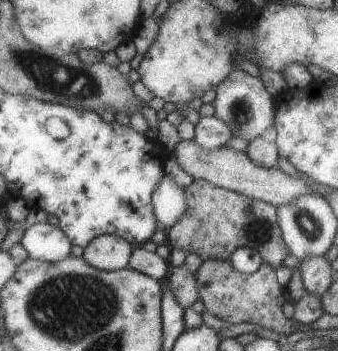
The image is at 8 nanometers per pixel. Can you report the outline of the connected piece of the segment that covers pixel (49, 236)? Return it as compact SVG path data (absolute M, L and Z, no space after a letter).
M35 223L24 229L19 241L27 255L48 263L62 261L70 253L71 243L64 232L53 225Z

